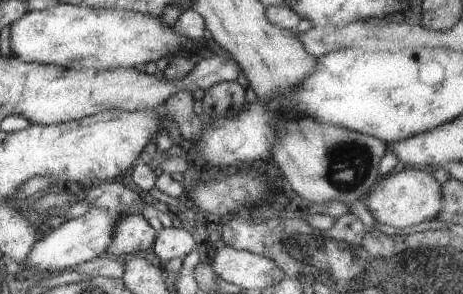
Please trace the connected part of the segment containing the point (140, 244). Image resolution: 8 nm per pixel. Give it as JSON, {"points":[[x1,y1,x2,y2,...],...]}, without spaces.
{"points":[[140,214,124,215,122,219,118,219,114,223,114,229,112,229,112,239,110,245,106,247,105,253,110,255,123,255,127,257,128,255,134,255,137,251,146,250,154,242,156,238,156,233,154,229,148,225,146,219]]}

